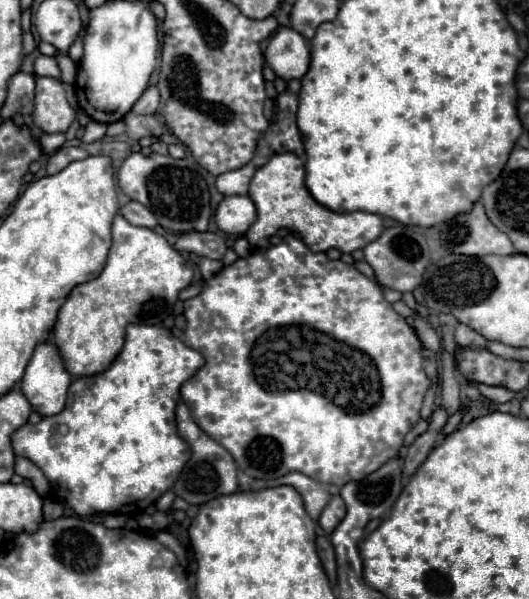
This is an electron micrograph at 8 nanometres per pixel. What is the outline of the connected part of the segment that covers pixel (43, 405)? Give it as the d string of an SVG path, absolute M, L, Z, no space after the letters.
M40 343L20 381L20 391L38 415L50 417L64 409L70 383L72 375L64 369L56 345Z

